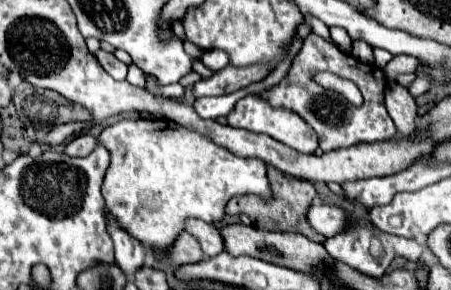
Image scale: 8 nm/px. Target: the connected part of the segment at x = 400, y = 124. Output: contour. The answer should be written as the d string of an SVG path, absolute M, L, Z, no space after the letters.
M390 83L385 89L385 106L401 136L409 136L417 122L417 104L408 90L398 83Z

